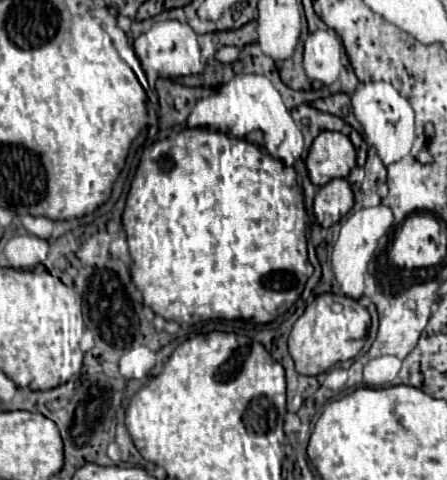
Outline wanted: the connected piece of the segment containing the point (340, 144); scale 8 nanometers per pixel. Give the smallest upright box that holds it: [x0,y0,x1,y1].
[305,131,356,187]

